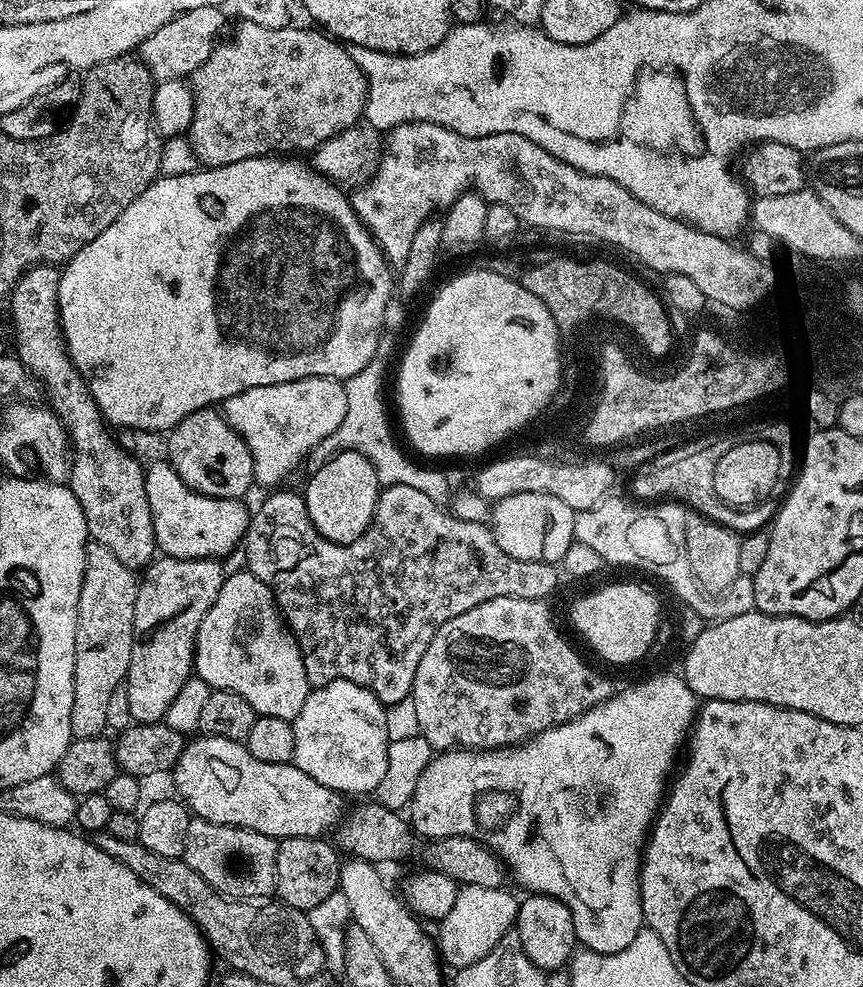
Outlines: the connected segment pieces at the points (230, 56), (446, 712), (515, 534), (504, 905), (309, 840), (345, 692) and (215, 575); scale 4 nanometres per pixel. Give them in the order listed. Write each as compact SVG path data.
M245 20L237 25L232 40L217 43L210 58L206 58L190 77L194 118L186 137L201 165L217 168L255 156L308 154L322 142L361 123L368 80L341 41L315 27L266 30L266 26L258 26L258 22Z
M494 598L474 606L474 610L466 610L466 614L458 614L450 618L450 622L442 622L442 626L434 634L422 654L422 658L416 667L414 682L412 683L412 698L415 711L418 713L419 735L424 736L433 750L455 750L467 748L469 750L487 750L489 748L507 748L515 746L533 736L536 733L552 728L555 724L565 724L567 720L573 720L575 716L581 716L592 708L604 703L614 694L614 687L604 676L599 676L594 669L588 668L588 664L564 641L562 633L556 629L552 616L548 613L549 605L543 600L531 600L530 598Z
M537 492L510 494L495 501L491 508L492 533L498 546L502 546L502 550L506 550L510 558L556 566L561 563L566 550L576 539L574 534L576 513L570 506L566 506L566 502L562 502L562 498L554 498L554 494Z
M477 884L463 885L454 898L454 906L438 921L438 951L441 961L452 970L479 962L495 948L515 925L519 899L504 888L487 888Z
M286 836L276 846L275 895L284 904L308 913L318 902L326 902L340 887L342 856L327 839L318 836Z
M331 680L329 684L313 687L300 713L296 715L294 730L294 754L296 767L301 768L314 782L322 782L330 790L341 794L348 792L375 793L385 777L387 766L387 736L385 705L368 688L349 680Z
M161 555L153 559L147 568L143 569L136 586L136 601L134 602L133 641L130 654L130 670L126 687L122 692L122 700L128 703L128 712L137 724L159 724L164 719L166 710L170 710L170 702L178 698L178 690L193 679L196 663L196 645L200 634L202 618L214 606L218 594L226 579L226 571L219 559L214 560L183 560L173 556Z

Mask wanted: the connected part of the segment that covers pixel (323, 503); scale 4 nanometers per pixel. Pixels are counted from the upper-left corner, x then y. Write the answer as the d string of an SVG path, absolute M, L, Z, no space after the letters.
M339 452L331 456L322 470L307 477L308 485L302 488L306 510L312 524L330 542L353 544L370 526L382 485L374 466L357 452Z

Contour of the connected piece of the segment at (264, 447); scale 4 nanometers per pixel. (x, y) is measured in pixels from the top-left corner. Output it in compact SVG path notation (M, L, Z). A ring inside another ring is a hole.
M307 376L285 384L246 388L242 394L234 394L229 400L223 401L222 415L250 450L254 462L252 475L255 483L280 486L295 468L299 469L303 465L304 457L308 455L309 450L318 446L322 438L338 430L342 418L346 418L346 390L341 381L331 380L328 376Z

